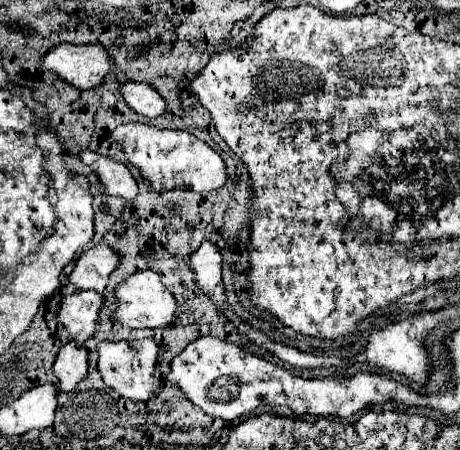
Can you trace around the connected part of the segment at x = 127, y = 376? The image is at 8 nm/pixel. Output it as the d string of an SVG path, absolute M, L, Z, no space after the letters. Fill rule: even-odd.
M136 340L136 344L132 342L100 342L98 344L98 370L104 378L104 382L116 390L120 396L134 400L134 402L148 402L156 390L160 388L160 380L156 380L154 376L154 364L158 358L158 342L154 340Z

